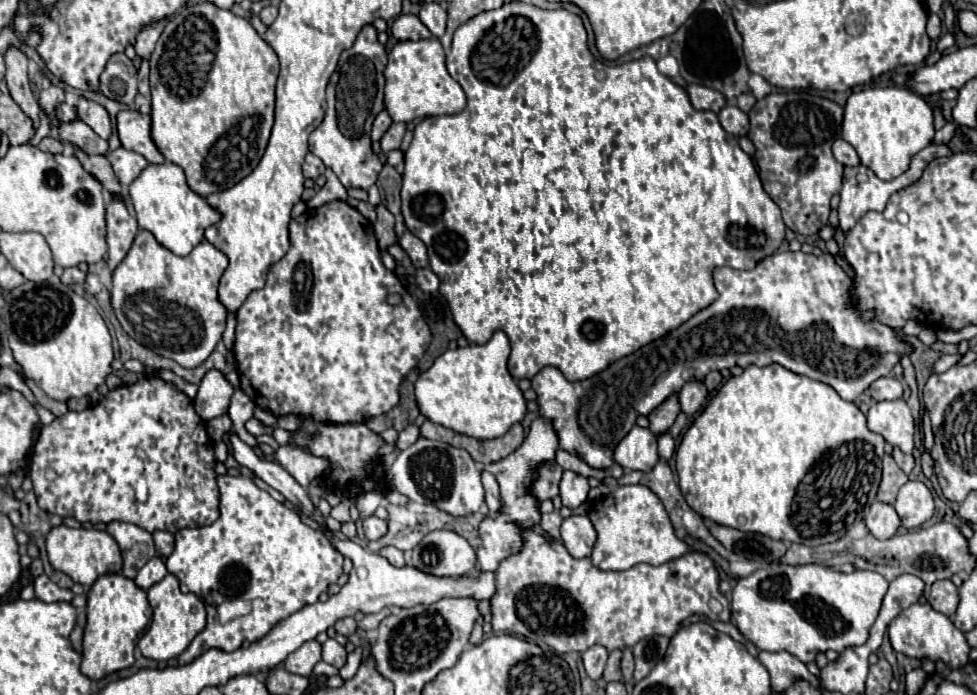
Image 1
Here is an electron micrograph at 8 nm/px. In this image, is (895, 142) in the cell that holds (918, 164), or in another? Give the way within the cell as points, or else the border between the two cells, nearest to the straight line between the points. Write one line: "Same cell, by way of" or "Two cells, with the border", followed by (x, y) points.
Two cells, with the border (894, 179), (900, 176), (900, 174), (904, 174), (908, 170), (912, 158), (920, 150), (923, 150), (928, 144), (933, 142)

